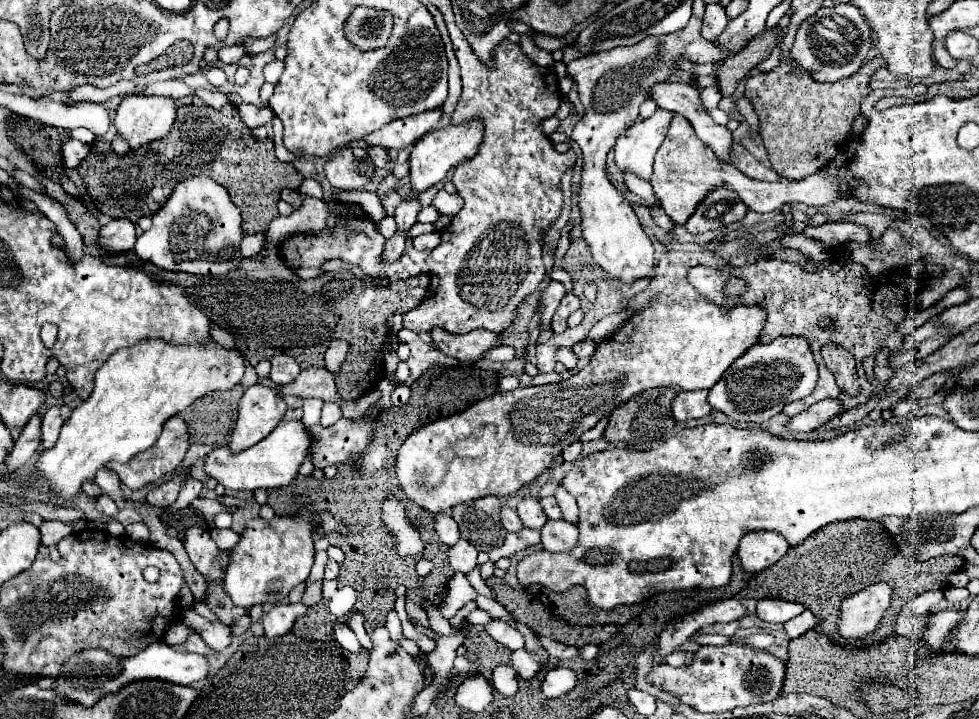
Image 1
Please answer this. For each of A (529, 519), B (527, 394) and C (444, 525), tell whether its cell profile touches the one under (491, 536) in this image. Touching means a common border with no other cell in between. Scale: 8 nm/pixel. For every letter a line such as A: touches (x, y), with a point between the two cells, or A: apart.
A: apart
B: touches (476, 498)
C: touches (456, 525)

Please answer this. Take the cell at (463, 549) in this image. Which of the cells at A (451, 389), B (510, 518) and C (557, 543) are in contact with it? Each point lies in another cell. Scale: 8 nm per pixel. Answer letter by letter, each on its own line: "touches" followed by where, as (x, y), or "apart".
A: touches (447, 557)
B: apart
C: apart

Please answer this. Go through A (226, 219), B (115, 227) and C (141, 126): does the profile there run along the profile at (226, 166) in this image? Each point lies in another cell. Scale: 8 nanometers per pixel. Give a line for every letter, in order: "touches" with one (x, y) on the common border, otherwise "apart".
A: touches (215, 182)
B: touches (126, 219)
C: touches (162, 136)

